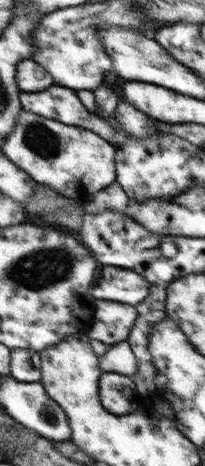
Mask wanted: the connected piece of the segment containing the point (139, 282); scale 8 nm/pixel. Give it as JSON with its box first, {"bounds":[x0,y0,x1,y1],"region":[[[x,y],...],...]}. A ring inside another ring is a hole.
{"bounds":[91,265,151,306],"region":[[[104,265],[97,288],[91,294],[99,300],[111,300],[136,306],[147,298],[151,286],[140,273]]]}

